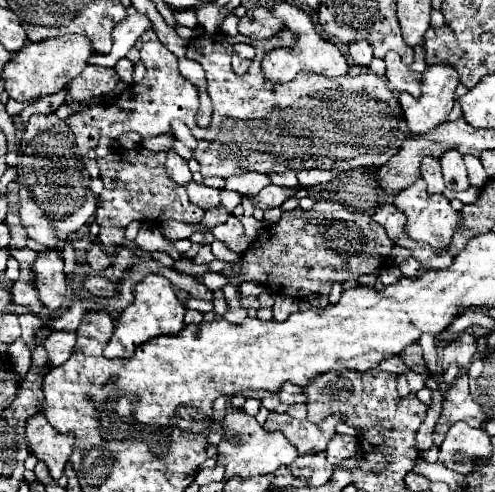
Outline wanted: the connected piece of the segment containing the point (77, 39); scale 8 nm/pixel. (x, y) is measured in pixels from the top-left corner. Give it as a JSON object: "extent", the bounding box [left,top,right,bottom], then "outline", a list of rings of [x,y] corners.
{"extent":[2,35,94,101],"outline":[[[64,35],[56,39],[46,39],[38,43],[24,45],[2,71],[2,79],[6,81],[6,91],[16,101],[26,101],[32,97],[42,97],[50,93],[62,91],[80,71],[88,65],[88,59],[94,55],[92,41],[84,35]]]}

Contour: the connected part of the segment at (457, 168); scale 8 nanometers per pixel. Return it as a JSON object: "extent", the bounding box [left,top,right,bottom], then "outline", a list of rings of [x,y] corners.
{"extent":[440,149,470,191],"outline":[[[448,149],[446,153],[442,153],[440,163],[442,163],[442,173],[448,189],[464,191],[470,187],[466,177],[466,167],[462,163],[462,155],[458,153],[458,149]]]}

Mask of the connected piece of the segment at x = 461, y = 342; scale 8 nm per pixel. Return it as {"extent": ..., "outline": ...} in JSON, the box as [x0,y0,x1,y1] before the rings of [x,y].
{"extent":[442,333,476,369],"outline":[[[464,333],[442,349],[442,367],[448,369],[452,363],[456,363],[460,369],[468,369],[474,355],[476,355],[476,339],[470,333]]]}

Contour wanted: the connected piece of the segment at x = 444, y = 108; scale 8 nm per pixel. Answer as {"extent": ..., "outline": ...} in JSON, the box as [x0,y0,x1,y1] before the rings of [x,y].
{"extent":[398,65,458,137],"outline":[[[450,65],[428,67],[422,79],[420,101],[408,93],[398,95],[410,137],[428,133],[446,121],[454,105],[454,91],[458,87],[458,75]]]}

